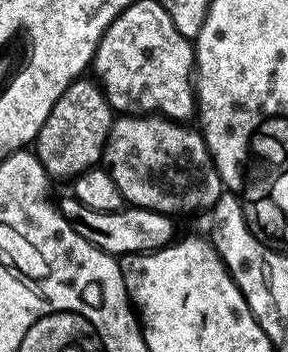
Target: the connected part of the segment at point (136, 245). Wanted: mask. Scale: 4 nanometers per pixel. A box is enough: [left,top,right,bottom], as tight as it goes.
[57,195,175,255]

